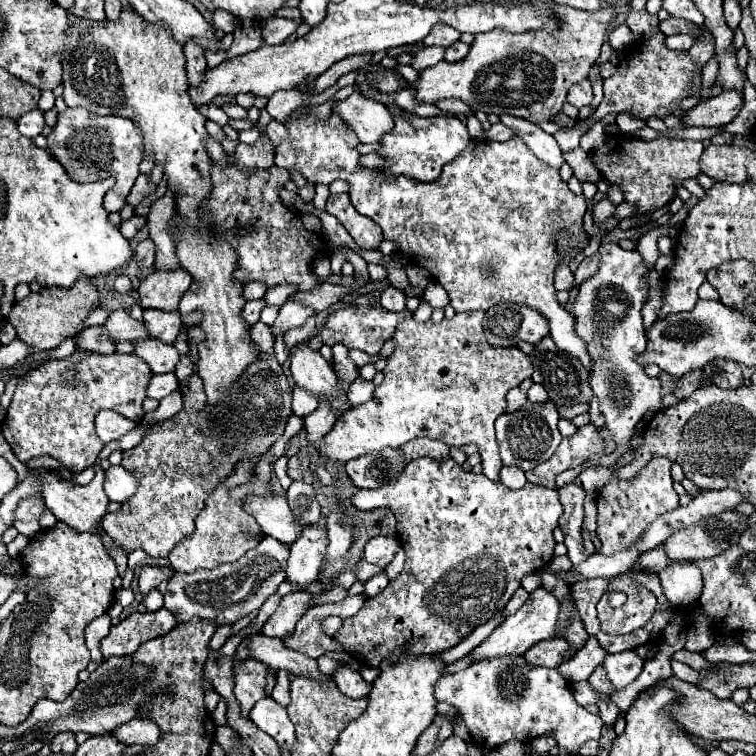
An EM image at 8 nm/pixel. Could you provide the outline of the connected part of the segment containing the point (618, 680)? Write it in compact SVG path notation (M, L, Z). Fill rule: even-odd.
M621 651L621 653L607 655L601 667L607 671L611 687L619 691L639 677L639 673L643 671L643 663L645 661L635 651Z

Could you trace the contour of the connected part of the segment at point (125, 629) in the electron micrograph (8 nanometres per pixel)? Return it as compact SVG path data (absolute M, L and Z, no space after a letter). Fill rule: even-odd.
M159 609L155 613L133 613L117 625L111 625L107 637L101 639L103 657L111 655L131 655L149 639L163 637L177 625L177 615L169 609Z

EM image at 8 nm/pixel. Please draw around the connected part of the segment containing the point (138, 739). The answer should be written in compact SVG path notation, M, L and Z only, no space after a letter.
M133 719L113 731L113 735L125 745L155 745L159 741L159 725L149 719Z

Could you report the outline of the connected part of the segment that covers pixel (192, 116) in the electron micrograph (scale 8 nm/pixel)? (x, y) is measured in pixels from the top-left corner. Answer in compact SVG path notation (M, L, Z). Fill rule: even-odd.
M131 7L121 9L121 17L117 21L91 21L81 19L77 25L69 27L65 31L65 53L61 55L63 63L63 85L65 85L65 105L75 109L83 107L95 115L119 115L131 119L139 129L145 133L145 153L153 153L157 163L165 165L165 177L169 181L169 189L177 193L177 219L175 219L175 241L177 241L177 255L181 265L191 273L195 283L191 289L181 297L179 313L191 313L201 311L203 321L201 329L205 331L205 341L199 345L199 361L197 361L197 375L205 383L205 393L209 397L209 403L217 403L225 391L237 381L237 377L245 371L245 365L257 357L253 353L253 343L249 341L249 327L241 319L241 309L245 305L245 299L241 297L241 283L233 281L233 269L235 269L235 251L225 243L225 239L217 235L209 235L205 229L205 221L199 215L201 201L209 195L211 181L209 181L209 169L211 159L203 147L203 139L207 135L205 131L205 117L195 109L187 89L189 81L185 77L185 55L183 47L171 37L169 29L163 25L151 25L143 21Z

